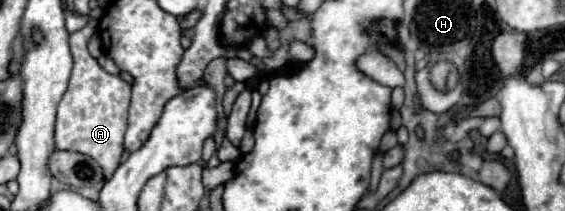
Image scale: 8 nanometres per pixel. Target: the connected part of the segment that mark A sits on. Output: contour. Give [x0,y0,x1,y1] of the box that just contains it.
[56,19,130,179]

